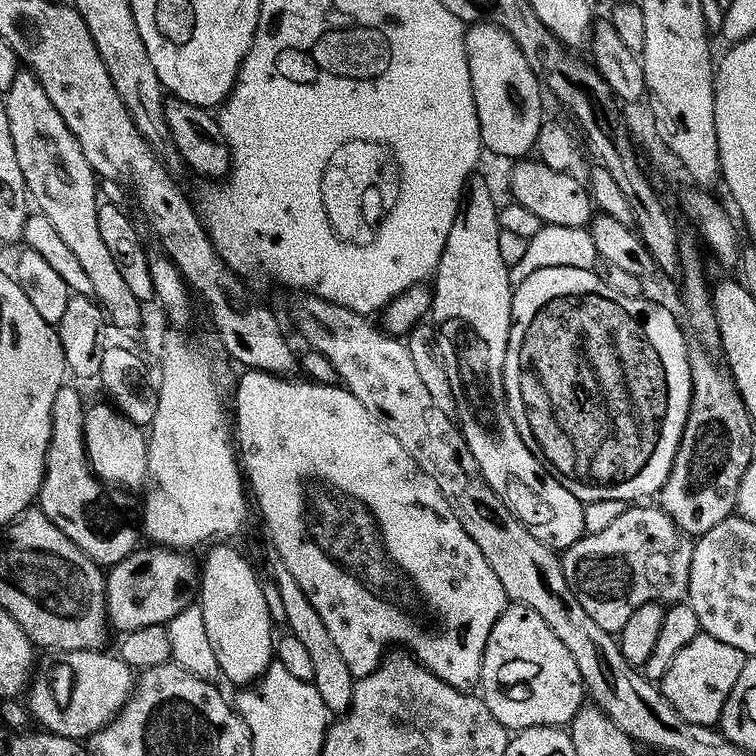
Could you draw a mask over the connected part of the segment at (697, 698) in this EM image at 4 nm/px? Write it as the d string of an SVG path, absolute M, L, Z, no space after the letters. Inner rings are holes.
M699 631L670 662L666 674L658 682L659 691L670 702L686 722L695 724L719 725L720 715L726 706L726 698L730 698L730 690L734 690L734 682L738 682L738 674L742 674L742 666L746 654L734 646L726 646L726 642L718 642L710 634Z

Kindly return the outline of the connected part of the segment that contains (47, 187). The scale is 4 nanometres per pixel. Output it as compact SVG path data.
M30 70L17 71L14 82L10 82L3 93L2 103L6 106L10 138L14 138L14 154L18 154L18 166L22 170L24 187L28 189L31 203L50 220L59 237L78 258L79 265L86 270L94 286L93 297L105 317L120 328L139 329L142 302L134 298L122 274L118 274L118 266L114 266L114 258L110 258L110 250L106 250L106 242L102 242L102 234L98 230L98 177L86 154L82 154L74 134L66 126L62 114L58 114L54 102L50 102L46 90Z

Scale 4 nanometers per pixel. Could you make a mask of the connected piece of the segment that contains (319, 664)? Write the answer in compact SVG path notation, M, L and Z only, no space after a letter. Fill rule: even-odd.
M282 563L273 564L272 576L276 579L276 592L280 595L280 608L284 611L285 622L288 623L287 631L294 638L298 638L298 642L304 643L306 651L310 653L310 658L314 661L314 678L311 683L316 685L318 694L322 694L322 702L328 708L329 713L343 714L347 712L348 703L352 700L354 677L350 674L346 661L342 659L338 646L334 646L334 641L330 639L322 618L318 618L318 610L310 606L298 582L294 582L294 574L290 574L290 570L286 570L286 566Z

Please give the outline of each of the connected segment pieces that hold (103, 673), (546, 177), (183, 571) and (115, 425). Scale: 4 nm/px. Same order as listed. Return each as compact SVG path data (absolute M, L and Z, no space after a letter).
M79 648L77 652L58 652L53 651L51 654L44 654L38 660L38 667L35 669L34 675L26 689L26 705L28 710L31 712L31 719L39 725L41 729L53 732L59 736L65 736L71 740L83 741L85 738L91 738L93 734L99 732L105 724L108 724L113 718L115 718L120 711L124 708L124 703L128 700L129 696L132 695L134 691L134 670L127 662L121 660L119 655L113 654L112 656L108 653L108 650L93 650L90 648Z
M520 158L515 161L512 173L508 176L508 184L512 187L511 199L515 203L536 214L544 224L554 226L578 226L585 227L594 215L592 194L583 179L572 176L571 171L559 172L550 170L535 158Z
M176 550L164 554L168 556L151 556L148 552L142 552L129 556L107 573L108 618L113 629L132 632L151 624L167 625L186 606L184 595L191 584L193 587L194 568L192 572L191 566Z
M111 403L96 404L84 413L84 451L88 453L88 463L101 481L113 480L116 484L136 484L148 476L148 436L141 425L130 422L117 412Z

